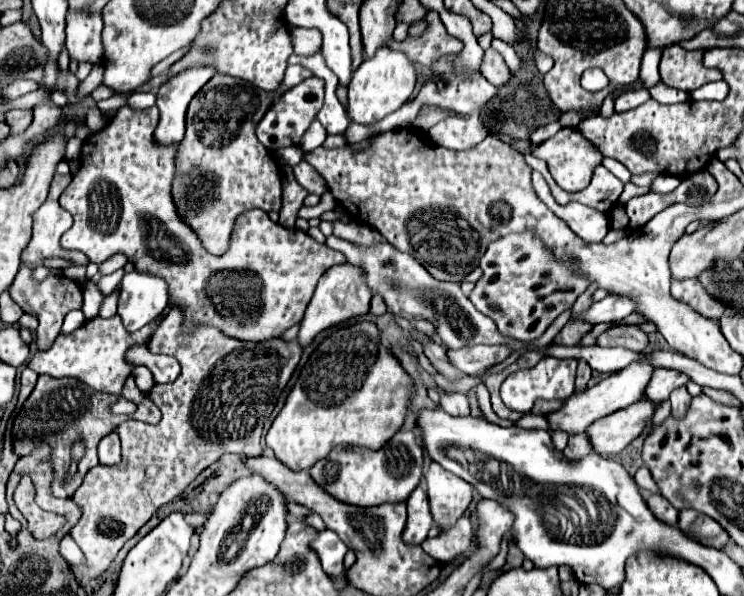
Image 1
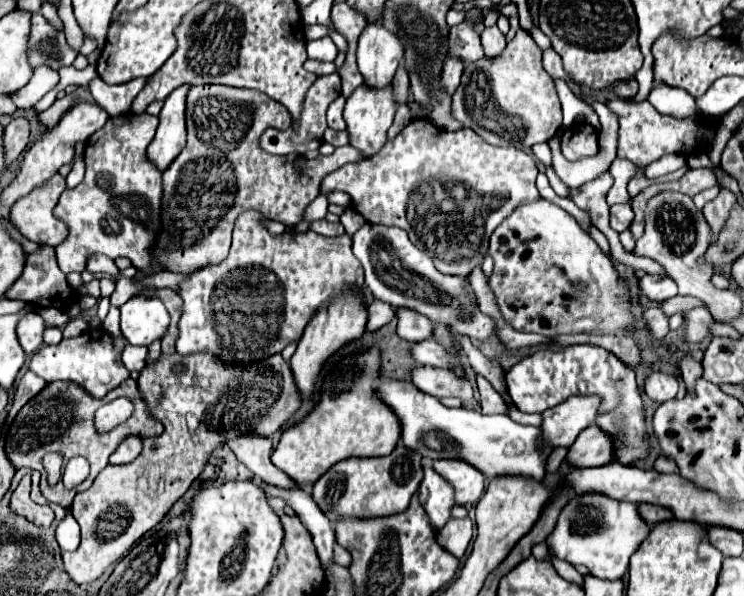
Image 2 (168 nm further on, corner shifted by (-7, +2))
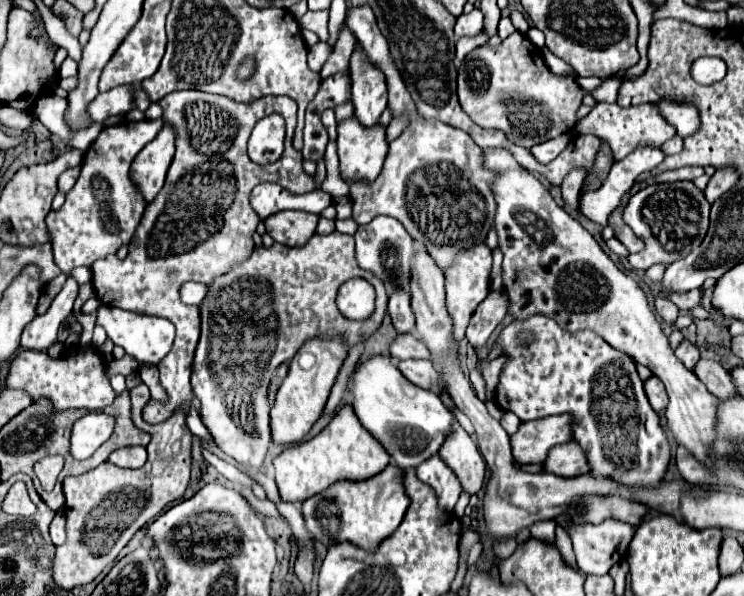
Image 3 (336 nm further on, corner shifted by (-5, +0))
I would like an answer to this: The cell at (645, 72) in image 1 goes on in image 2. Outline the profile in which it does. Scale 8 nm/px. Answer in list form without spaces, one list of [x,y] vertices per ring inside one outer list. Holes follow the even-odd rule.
[[[662,81],[654,83],[648,101],[666,115],[674,115],[674,117],[698,117],[700,109],[696,107],[694,99],[684,93],[684,89],[676,89],[670,85],[664,85]]]

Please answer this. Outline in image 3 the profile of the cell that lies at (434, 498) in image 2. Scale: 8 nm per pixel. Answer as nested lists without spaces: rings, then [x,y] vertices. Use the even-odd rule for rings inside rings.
[[[432,455],[424,463],[420,463],[416,469],[416,475],[420,481],[434,487],[442,509],[446,509],[446,511],[454,509],[454,505],[462,493],[462,485],[458,481],[458,477],[454,475],[454,471],[450,471],[450,467],[442,461],[440,455]]]

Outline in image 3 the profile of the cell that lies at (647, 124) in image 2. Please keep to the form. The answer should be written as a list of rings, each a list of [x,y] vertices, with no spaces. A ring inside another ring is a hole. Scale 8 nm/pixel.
[[[596,103],[596,107],[576,125],[574,133],[578,135],[596,135],[600,139],[604,139],[612,153],[614,153],[614,159],[620,161],[624,159],[626,155],[630,155],[638,145],[654,145],[654,147],[660,147],[664,141],[672,139],[676,135],[676,127],[670,125],[662,113],[660,113],[660,107],[658,105],[638,105],[638,107],[630,107],[630,109],[624,109],[620,107],[618,103]]]

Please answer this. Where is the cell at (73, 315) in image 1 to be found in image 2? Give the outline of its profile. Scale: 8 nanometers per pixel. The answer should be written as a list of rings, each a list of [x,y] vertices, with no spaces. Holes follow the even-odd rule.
[[[47,327],[43,333],[43,342],[47,345],[57,345],[62,340],[61,329],[57,327]]]

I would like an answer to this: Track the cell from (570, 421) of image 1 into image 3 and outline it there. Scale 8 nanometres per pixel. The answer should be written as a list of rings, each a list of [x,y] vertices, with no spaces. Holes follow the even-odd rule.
[[[554,415],[526,421],[510,435],[512,457],[518,465],[542,463],[554,445],[570,441],[570,417]]]

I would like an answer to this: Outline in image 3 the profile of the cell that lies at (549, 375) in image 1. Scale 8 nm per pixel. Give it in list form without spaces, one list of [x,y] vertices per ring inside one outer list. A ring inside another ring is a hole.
[[[532,315],[522,321],[510,321],[502,327],[494,345],[500,347],[502,355],[506,357],[494,397],[502,411],[512,411],[520,421],[568,413],[572,417],[572,439],[586,453],[590,473],[594,477],[612,479],[632,489],[658,487],[658,483],[662,483],[670,463],[670,443],[660,423],[660,415],[650,407],[646,399],[636,363],[626,353],[616,351],[600,335],[594,335],[594,331],[564,331],[554,323],[554,319],[546,315]],[[522,329],[532,329],[536,335],[534,343],[528,347],[516,345],[516,331]]]

